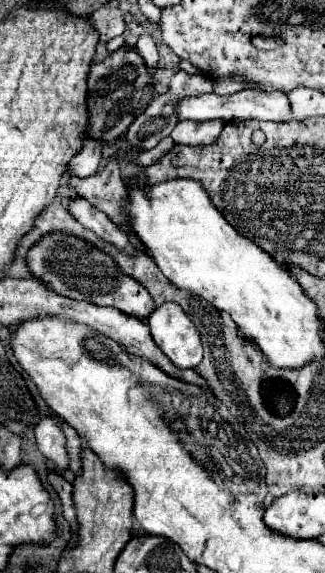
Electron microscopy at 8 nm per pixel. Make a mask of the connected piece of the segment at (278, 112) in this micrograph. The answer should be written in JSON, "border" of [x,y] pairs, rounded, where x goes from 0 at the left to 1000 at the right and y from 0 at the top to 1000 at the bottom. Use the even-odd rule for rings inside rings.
{"border":[[[738,159],[702,169],[677,169],[665,162],[615,166],[615,169],[578,169],[548,180],[548,204],[554,208],[597,208],[597,211],[634,211],[634,208],[689,208],[689,211],[849,211],[880,215],[898,208],[892,180],[880,162],[843,159],[843,162],[794,162],[794,159]]]}

